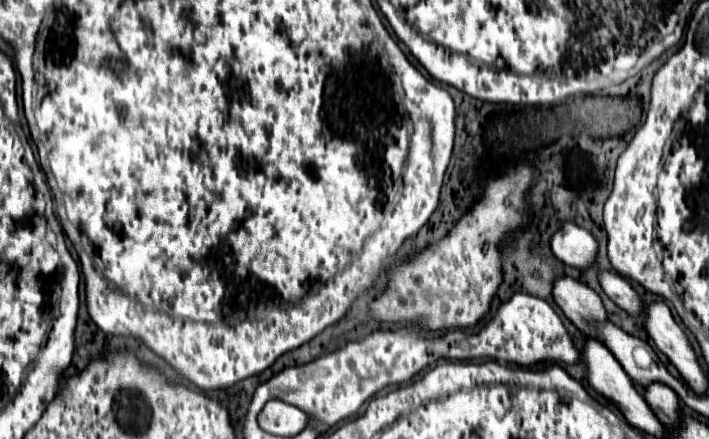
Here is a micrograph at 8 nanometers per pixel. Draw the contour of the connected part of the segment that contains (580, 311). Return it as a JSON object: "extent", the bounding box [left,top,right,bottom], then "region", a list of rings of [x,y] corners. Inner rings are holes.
{"extent":[551,276,607,338],"region":[[[557,276],[553,280],[553,292],[551,294],[553,294],[553,300],[557,302],[557,306],[563,310],[563,314],[585,336],[595,338],[595,336],[591,336],[593,330],[587,330],[587,328],[591,328],[589,326],[591,320],[597,320],[597,322],[607,320],[601,298],[589,286],[581,284],[579,280],[575,280],[571,276]]]}

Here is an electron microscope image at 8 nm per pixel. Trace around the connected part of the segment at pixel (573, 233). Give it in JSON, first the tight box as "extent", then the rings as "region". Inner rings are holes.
{"extent":[551,222,597,268],"region":[[[563,222],[563,226],[551,236],[553,254],[575,268],[587,268],[595,262],[597,242],[585,228],[575,222]]]}

